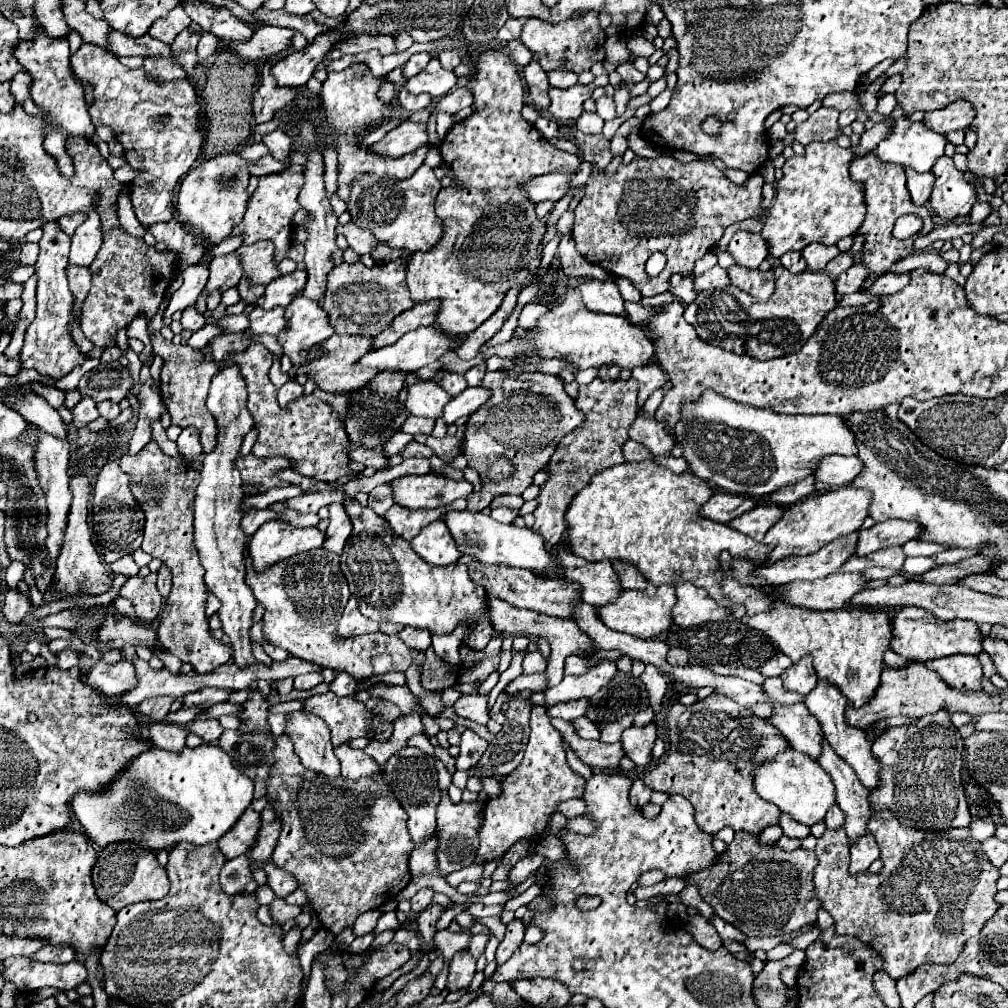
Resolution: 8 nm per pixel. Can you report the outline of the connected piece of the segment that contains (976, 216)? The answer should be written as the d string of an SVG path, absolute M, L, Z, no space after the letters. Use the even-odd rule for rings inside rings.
M976 203L970 213L970 223L982 223L992 213L990 203Z

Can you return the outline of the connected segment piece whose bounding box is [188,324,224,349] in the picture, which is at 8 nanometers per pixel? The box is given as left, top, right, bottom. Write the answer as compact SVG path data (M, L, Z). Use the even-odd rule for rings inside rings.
M207 324L204 328L192 334L188 340L188 345L194 349L202 349L207 346L211 339L223 333L222 328L213 324Z

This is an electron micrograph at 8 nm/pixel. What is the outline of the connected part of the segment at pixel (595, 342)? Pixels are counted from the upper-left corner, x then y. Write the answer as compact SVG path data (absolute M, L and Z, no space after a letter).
M570 275L566 299L536 321L536 325L530 329L532 335L524 339L514 335L504 345L488 347L488 355L484 355L482 363L486 363L490 357L500 357L504 361L518 361L536 353L540 359L560 359L574 365L580 371L588 367L600 367L606 363L610 365L612 361L616 361L616 365L620 365L622 369L634 369L638 365L646 365L654 355L654 345L628 319L588 311L584 307L580 291L576 289L582 279L584 277Z

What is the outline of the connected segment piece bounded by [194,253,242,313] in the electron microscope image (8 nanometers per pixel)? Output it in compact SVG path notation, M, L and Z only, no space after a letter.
M238 253L212 257L212 261L210 261L210 281L208 281L204 293L198 297L194 307L200 313L204 313L206 311L208 293L212 293L214 289L226 291L230 287L236 287L236 281L240 281L240 277L242 277L242 261L240 261Z

